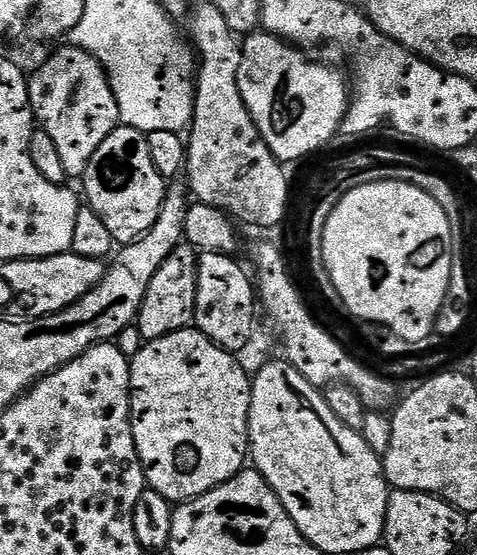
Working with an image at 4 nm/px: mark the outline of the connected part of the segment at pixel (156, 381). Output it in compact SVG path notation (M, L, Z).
M189 328L170 332L170 336L162 336L153 342L144 342L141 351L130 359L130 388L132 389L132 435L140 463L144 469L144 481L147 489L158 492L166 501L173 504L189 502L191 498L202 496L214 488L218 488L226 480L230 480L240 470L245 469L250 458L248 444L248 417L250 416L250 400L252 399L252 378L240 367L240 362L231 350L224 350L214 344L201 330Z

